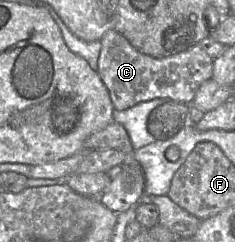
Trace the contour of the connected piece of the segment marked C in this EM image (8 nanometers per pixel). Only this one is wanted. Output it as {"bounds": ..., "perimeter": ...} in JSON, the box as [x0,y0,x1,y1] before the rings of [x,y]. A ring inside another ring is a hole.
{"bounds":[97,30,214,111],"perimeter":[[[115,30],[107,31],[100,42],[97,73],[108,89],[115,111],[156,98],[191,104],[200,86],[212,78],[214,59],[198,45],[178,54],[155,58],[138,51]]]}

